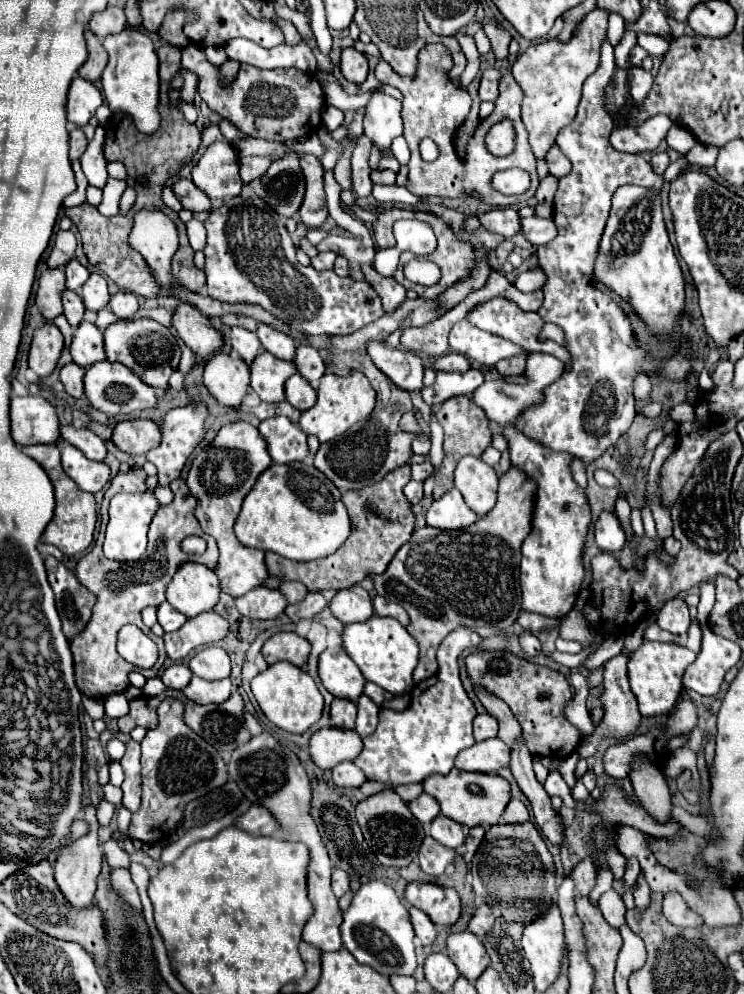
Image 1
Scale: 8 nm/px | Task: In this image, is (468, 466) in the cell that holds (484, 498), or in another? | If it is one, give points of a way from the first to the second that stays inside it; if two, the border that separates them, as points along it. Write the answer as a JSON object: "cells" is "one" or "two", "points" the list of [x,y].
{"cells":"one","points":[[476,482]]}

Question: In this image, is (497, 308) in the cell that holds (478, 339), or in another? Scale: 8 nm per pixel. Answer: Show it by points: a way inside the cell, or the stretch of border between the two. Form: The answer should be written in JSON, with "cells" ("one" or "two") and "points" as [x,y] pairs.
{"cells":"two","points":[[468,319],[470,324],[475,325],[476,328],[513,341],[514,344],[520,345],[530,354]]}

